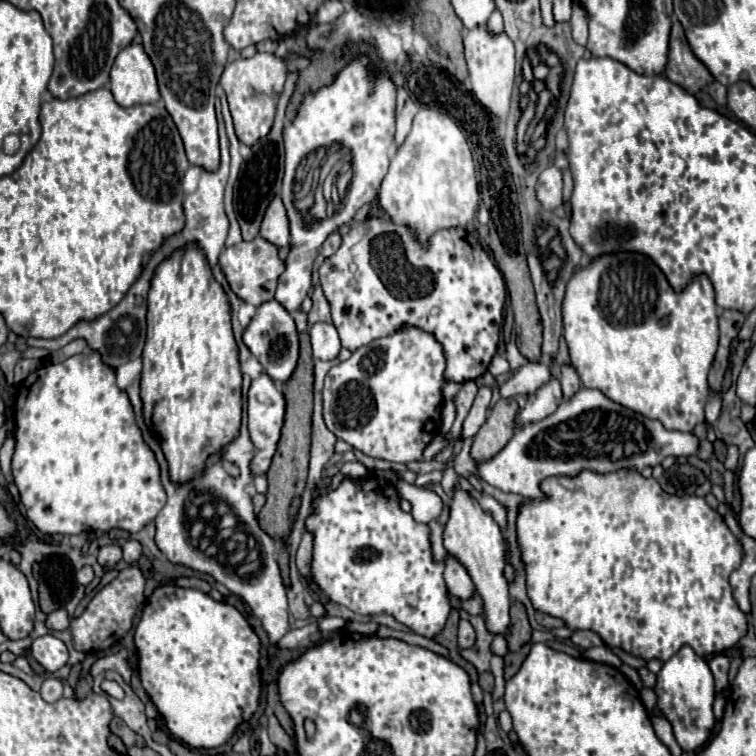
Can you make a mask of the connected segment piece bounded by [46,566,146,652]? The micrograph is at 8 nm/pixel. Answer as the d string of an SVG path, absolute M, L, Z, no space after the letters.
M128 566L90 600L90 604L86 606L86 610L78 618L68 618L68 612L64 608L58 608L58 610L48 614L46 628L48 630L68 630L72 634L74 648L80 652L106 650L132 628L136 608L140 608L144 604L144 600L146 600L144 576L142 576L138 566Z

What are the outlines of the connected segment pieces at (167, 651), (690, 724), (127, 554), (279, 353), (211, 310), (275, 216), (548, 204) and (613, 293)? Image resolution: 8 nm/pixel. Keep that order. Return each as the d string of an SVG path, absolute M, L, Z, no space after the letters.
M162 584L152 592L152 596L148 598L144 610L142 610L142 618L134 630L134 644L136 644L136 650L138 650L138 670L140 670L140 682L144 686L144 690L148 692L150 700L156 704L158 712L162 714L162 718L166 720L166 728L170 730L170 734L184 742L186 746L190 748L196 748L196 750L212 750L212 748L218 748L222 744L226 744L232 734L236 732L236 728L250 720L250 716L256 712L258 708L258 700L260 700L260 640L256 636L256 632L252 630L252 626L246 622L246 618L230 604L224 604L224 602L216 602L212 600L208 594L200 592L200 590L192 588L180 588L180 586L174 586L174 584Z
M682 646L668 662L664 662L662 670L658 672L654 692L658 696L658 710L672 724L674 738L680 744L680 748L684 752L700 750L710 740L710 732L714 728L712 704L716 698L716 690L706 660L696 656L692 648Z
M128 540L128 542L122 546L122 550L124 550L124 562L126 562L126 564L136 564L138 558L142 556L142 546L140 546L140 542L136 542L136 540Z
M278 300L262 302L256 308L254 318L250 320L248 328L244 330L244 344L250 348L254 358L264 366L266 374L272 380L284 382L294 372L296 360L298 360L298 332L296 332L294 318Z
M194 244L174 252L156 268L148 294L148 336L142 360L140 398L144 420L146 414L150 414L150 422L160 436L160 446L168 462L170 480L174 484L186 484L204 474L206 460L212 454L236 440L242 422L242 370L238 346L232 336L230 304L214 280L204 254Z
M276 196L268 204L262 226L260 226L260 236L276 244L278 248L290 244L290 220L288 220L288 214L280 196Z
M550 166L540 174L536 194L538 194L538 200L544 204L544 208L554 210L556 206L564 202L562 200L562 172L556 166Z
M642 254L602 256L576 270L576 276L566 288L562 316L570 362L586 388L596 388L612 402L660 420L668 430L692 432L696 424L704 422L704 406L710 400L708 370L718 348L714 290L706 276L694 278L688 288L678 294L650 258Z

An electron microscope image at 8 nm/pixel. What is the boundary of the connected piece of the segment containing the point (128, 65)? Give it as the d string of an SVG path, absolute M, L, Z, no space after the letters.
M140 44L126 46L110 72L110 88L124 108L134 104L156 104L160 100L154 66Z

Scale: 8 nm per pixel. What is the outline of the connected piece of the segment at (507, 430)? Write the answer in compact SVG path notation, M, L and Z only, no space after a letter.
M500 398L488 414L488 420L482 424L474 436L470 456L476 464L482 464L494 458L512 438L512 420L518 412L516 398Z

